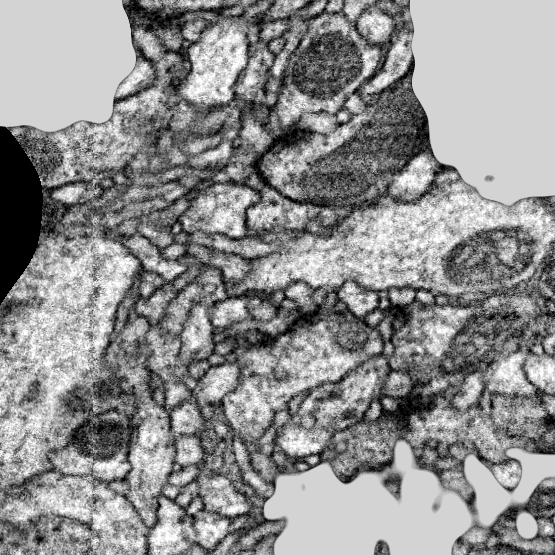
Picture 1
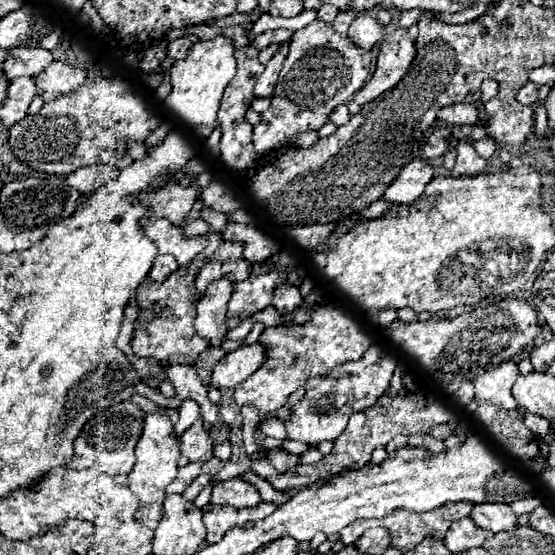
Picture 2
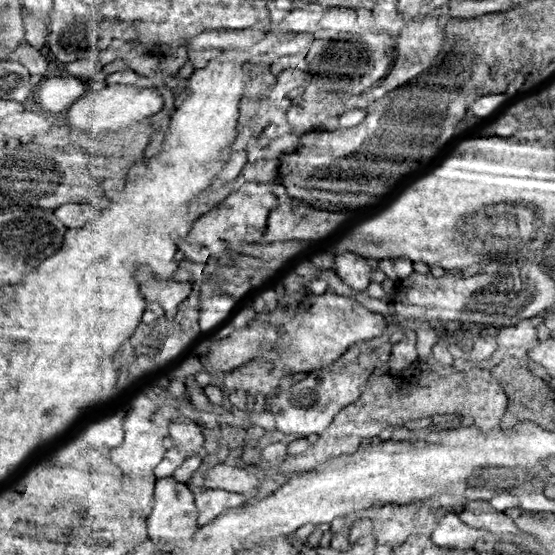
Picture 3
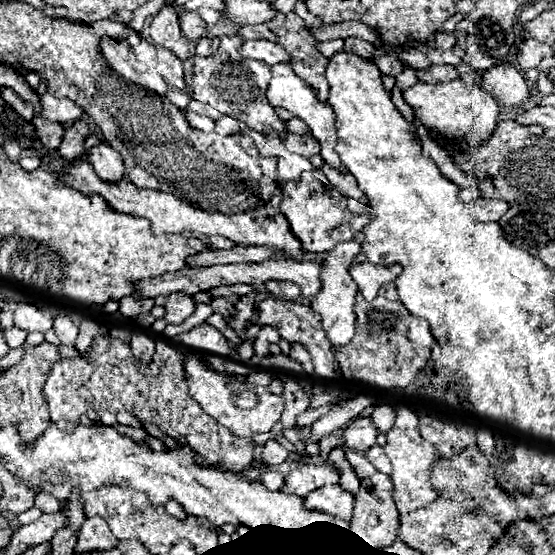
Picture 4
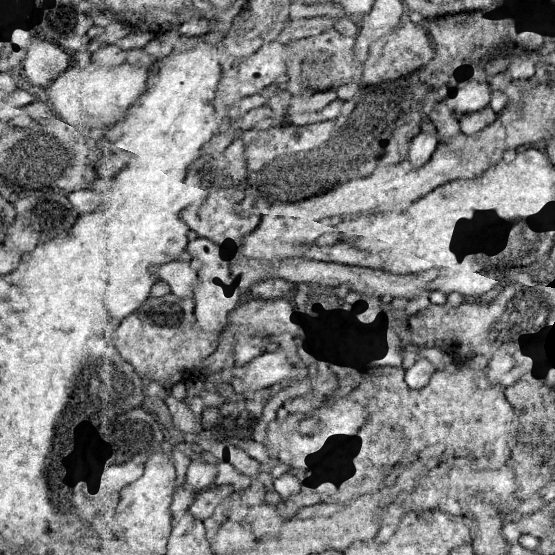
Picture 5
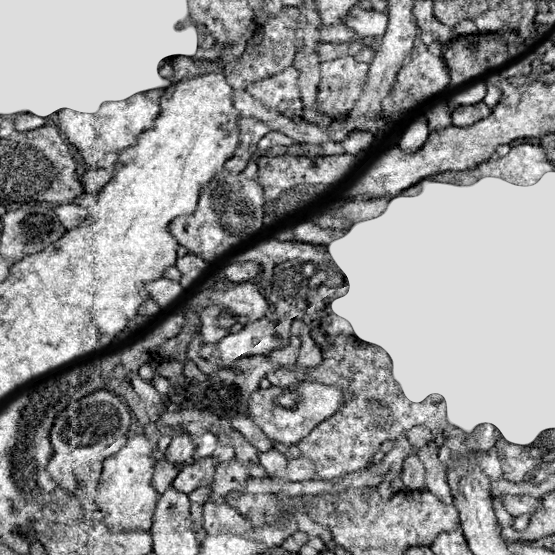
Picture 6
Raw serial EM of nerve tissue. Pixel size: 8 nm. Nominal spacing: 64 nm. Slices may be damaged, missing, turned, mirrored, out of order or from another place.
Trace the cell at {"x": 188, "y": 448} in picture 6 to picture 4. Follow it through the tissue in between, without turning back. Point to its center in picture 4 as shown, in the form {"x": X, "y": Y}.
{"x": 360, "y": 434}

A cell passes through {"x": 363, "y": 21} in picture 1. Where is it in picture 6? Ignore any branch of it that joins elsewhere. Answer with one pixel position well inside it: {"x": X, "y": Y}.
{"x": 363, "y": 23}

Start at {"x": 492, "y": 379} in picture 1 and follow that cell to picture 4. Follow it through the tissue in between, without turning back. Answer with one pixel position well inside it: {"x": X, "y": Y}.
{"x": 28, "y": 318}

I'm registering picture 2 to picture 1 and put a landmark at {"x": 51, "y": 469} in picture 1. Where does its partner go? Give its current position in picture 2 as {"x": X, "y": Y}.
{"x": 56, "y": 464}

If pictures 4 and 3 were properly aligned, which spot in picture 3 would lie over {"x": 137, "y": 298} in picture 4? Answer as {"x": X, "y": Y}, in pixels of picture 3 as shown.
{"x": 394, "y": 259}

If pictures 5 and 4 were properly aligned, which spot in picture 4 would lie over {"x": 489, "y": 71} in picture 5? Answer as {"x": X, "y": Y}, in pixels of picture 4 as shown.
{"x": 35, "y": 80}

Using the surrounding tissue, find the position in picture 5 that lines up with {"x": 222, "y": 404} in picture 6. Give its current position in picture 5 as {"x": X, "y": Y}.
{"x": 240, "y": 434}

